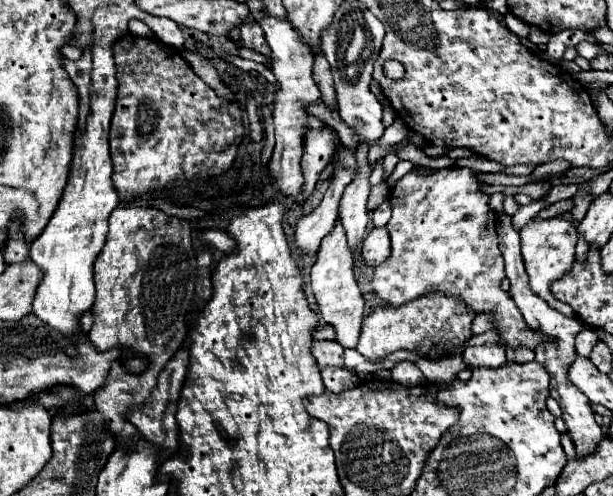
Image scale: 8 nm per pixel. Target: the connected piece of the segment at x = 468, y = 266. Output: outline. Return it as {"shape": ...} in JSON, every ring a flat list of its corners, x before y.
{"shape":[[458,167,440,169,440,171,428,173,428,175,426,175,426,173,418,173,418,171,406,173,406,175,396,183,396,187,392,189,392,193,390,193,390,197,388,197,390,203,392,203,392,219,388,221,386,227,388,227,390,239,392,239,392,255,390,255,390,259,388,259,386,263,382,263,382,265,378,265,378,267,374,269,372,287,374,287,374,291,376,291,388,305,402,305,402,303,406,303,406,301,410,301,410,299,414,299,414,297,424,295,424,293,430,291,430,289,440,289,440,291,444,291,444,293,450,295,450,297,462,297,462,299,466,299,466,303,468,303,476,313,492,313,492,315,494,315,494,327,502,331,502,343,504,343,504,345,512,345,512,347,522,345,522,347,528,347,528,349,536,349,538,345,546,343,544,335,538,335,536,331,530,331,530,329,526,327,526,323,524,323,524,319,522,319,518,307,514,305,514,301,510,299,510,295,508,295,506,291,502,291,502,287,500,287,500,281,504,279,504,259,502,259,502,253,500,253,500,249,498,249,496,215,494,215,494,211,492,211,490,205,488,205,488,199,490,199,490,197,480,191,480,185,482,185,482,183,472,175,470,169,458,169]]}

